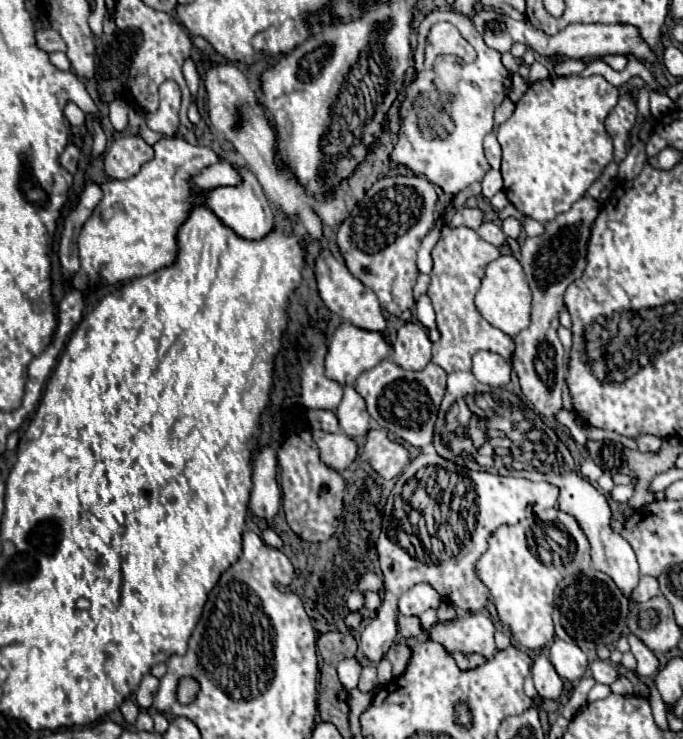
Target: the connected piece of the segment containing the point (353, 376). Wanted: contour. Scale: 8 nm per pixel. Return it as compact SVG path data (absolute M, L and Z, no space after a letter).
M343 322L333 334L333 338L329 340L329 352L325 358L325 374L327 378L339 382L341 386L347 386L347 384L353 384L361 372L371 370L381 360L389 358L391 352L393 352L393 346L385 340L383 332L371 332L371 330L357 328L349 322Z

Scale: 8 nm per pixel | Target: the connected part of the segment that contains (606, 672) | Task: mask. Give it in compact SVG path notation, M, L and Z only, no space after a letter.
M595 660L595 662L589 664L589 668L591 668L593 678L597 682L601 682L601 684L613 684L617 680L617 676L619 676L615 666L611 662L607 662L607 660Z

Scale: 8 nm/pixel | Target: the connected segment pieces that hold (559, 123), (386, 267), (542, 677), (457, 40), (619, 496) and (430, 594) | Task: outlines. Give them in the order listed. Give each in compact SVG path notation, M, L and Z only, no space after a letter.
M549 76L529 86L515 104L511 118L497 132L503 148L505 194L521 214L545 224L585 196L587 188L613 160L613 146L603 130L603 120L617 98L619 90L603 76Z
M389 176L377 180L367 192L365 198L353 208L353 212L343 220L337 232L337 244L339 250L345 258L347 268L351 274L355 274L365 286L369 286L375 296L381 302L381 308L385 308L393 316L401 316L403 310L413 310L415 300L413 300L413 286L417 280L417 250L425 234L435 222L435 202L437 202L437 192L431 182L425 178L417 176Z
M539 656L533 664L533 682L541 698L549 700L559 700L563 692L563 680L555 672L553 664L549 662L547 656Z
M437 22L431 26L425 42L425 66L431 68L433 60L439 54L453 54L459 56L463 62L475 60L473 46L449 22Z
M633 478L627 486L615 486L615 490L611 492L611 498L613 498L613 500L617 500L617 502L621 502L621 504L625 504L625 502L633 496L635 484L637 484L637 480Z
M417 584L401 596L399 612L403 616L419 616L429 608L437 608L439 604L441 596L429 584Z

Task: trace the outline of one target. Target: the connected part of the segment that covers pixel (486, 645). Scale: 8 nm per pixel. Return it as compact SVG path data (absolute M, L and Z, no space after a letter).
M475 612L449 624L435 624L429 638L439 642L451 654L455 650L461 650L465 654L479 652L481 656L491 658L495 654L493 634L495 626L491 618L483 612Z

